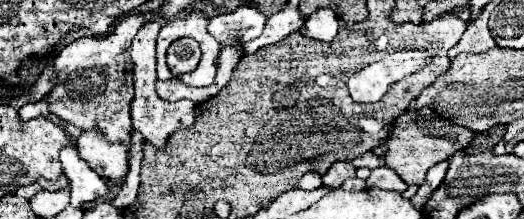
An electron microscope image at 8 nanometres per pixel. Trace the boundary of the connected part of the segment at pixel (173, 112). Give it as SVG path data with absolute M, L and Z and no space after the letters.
M151 20L137 32L133 46L131 46L131 60L133 60L133 82L135 82L135 98L131 102L131 122L137 132L143 134L147 142L151 142L155 148L165 148L165 140L179 128L191 126L195 122L195 104L191 100L181 102L165 102L155 92L155 42L161 26L167 24L167 20Z

